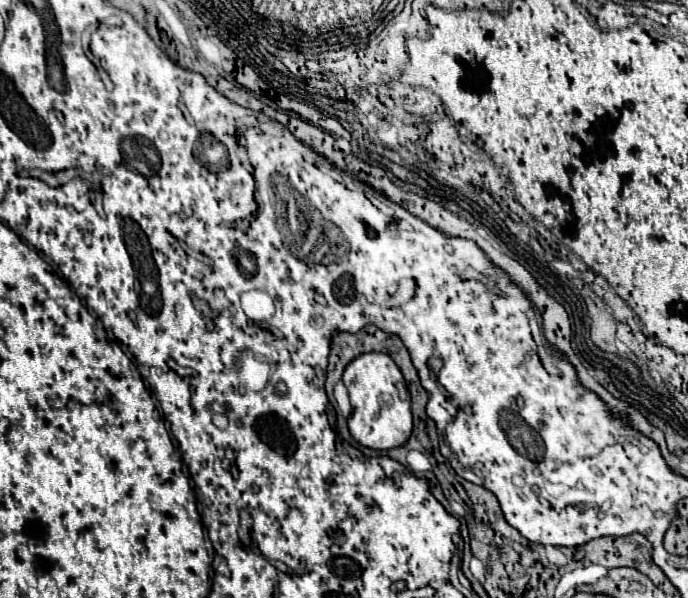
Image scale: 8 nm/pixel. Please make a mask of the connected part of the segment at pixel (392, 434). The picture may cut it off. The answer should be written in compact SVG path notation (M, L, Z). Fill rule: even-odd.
M382 352L362 354L346 366L342 380L348 388L352 404L348 428L354 440L372 450L390 450L404 446L412 434L412 412L410 402L404 402L398 394L398 384L404 382L404 378L394 360Z

